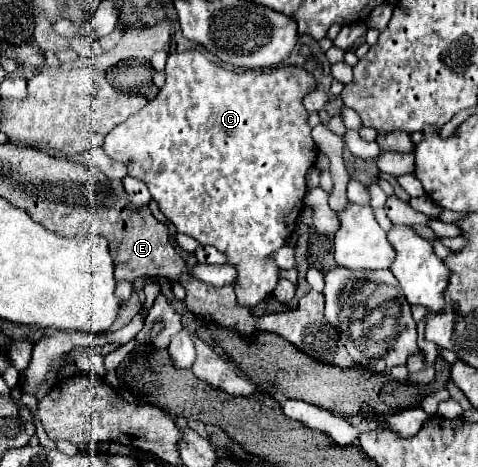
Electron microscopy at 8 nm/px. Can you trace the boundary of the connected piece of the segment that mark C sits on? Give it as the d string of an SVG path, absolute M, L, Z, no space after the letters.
M197 49L169 53L165 85L157 97L105 137L105 153L127 165L129 175L123 177L123 185L133 205L149 203L151 191L151 197L159 203L177 232L227 255L228 264L238 271L235 293L240 305L255 307L279 281L277 265L269 255L283 247L285 239L295 231L307 193L305 175L317 159L317 147L307 123L309 111L303 107L303 97L315 87L315 77L293 65L263 71L243 69L237 73L215 65Z

